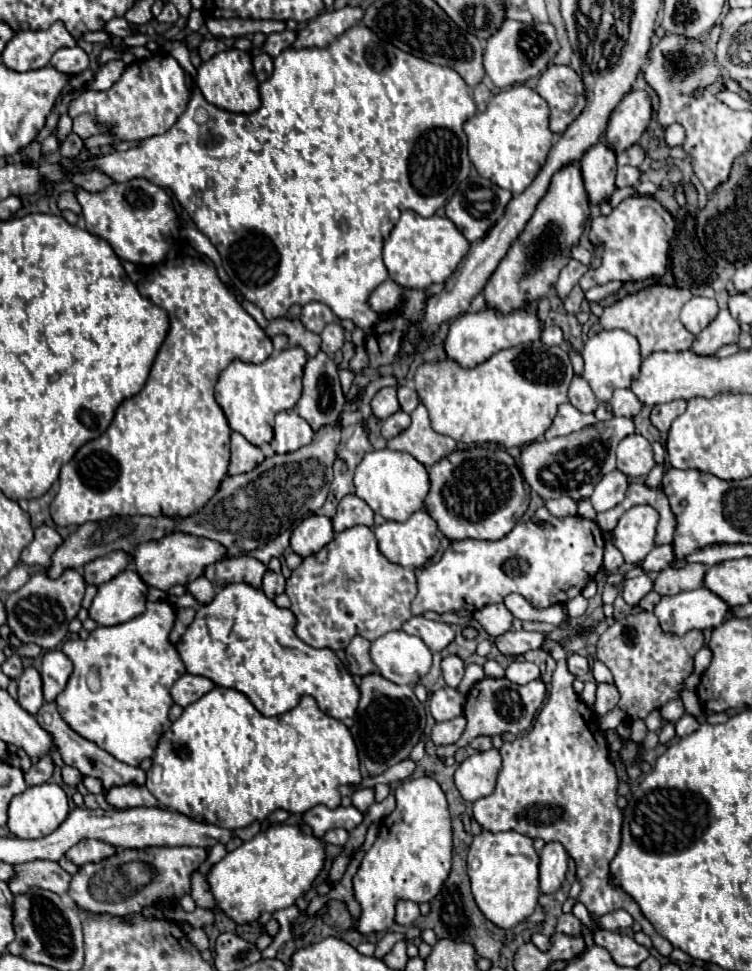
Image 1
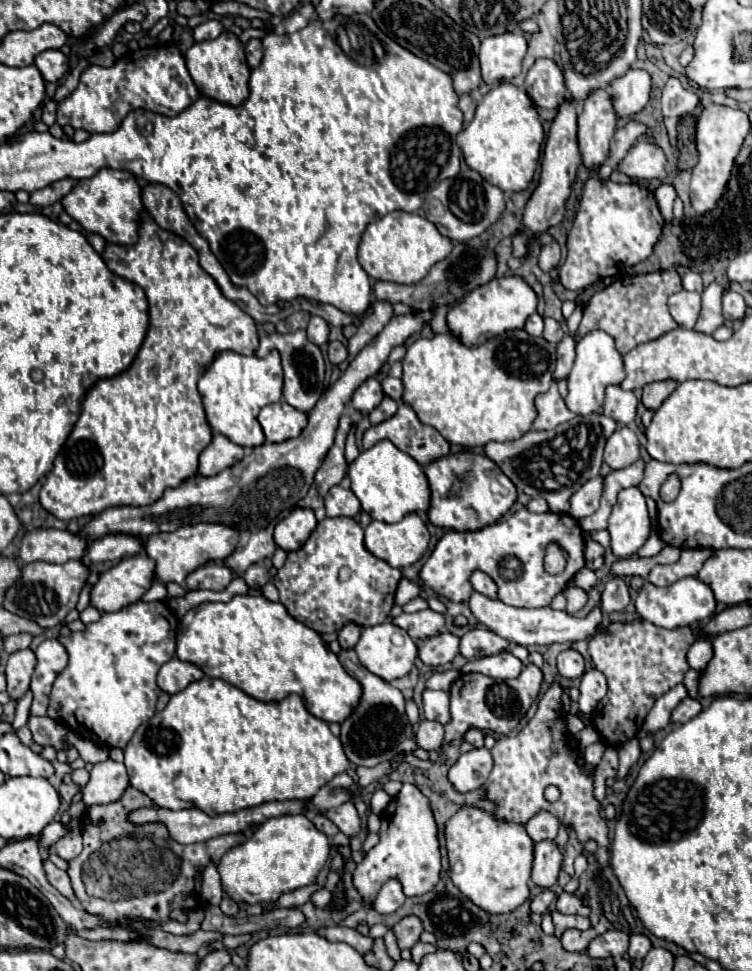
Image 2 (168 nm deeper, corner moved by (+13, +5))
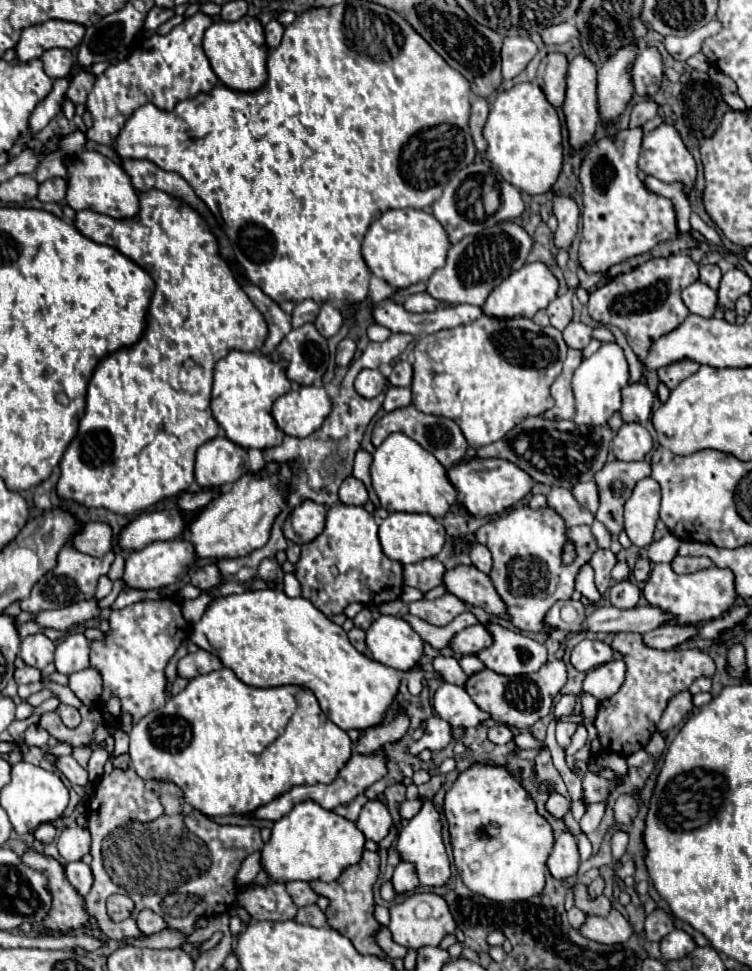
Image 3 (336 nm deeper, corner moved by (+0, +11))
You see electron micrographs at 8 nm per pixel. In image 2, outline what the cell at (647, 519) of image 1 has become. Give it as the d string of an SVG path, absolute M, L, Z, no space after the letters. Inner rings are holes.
M628 487L618 493L618 501L608 519L608 531L612 537L612 553L620 559L636 555L646 543L650 519L646 499L638 487Z

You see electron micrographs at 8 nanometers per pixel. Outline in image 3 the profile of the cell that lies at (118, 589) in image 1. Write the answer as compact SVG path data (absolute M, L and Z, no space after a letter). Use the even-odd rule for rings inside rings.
M183 539L157 541L141 551L133 551L127 555L123 583L127 589L161 589L171 583L177 583L179 577L189 569L189 565L193 565L193 561L195 561L195 551L191 543Z

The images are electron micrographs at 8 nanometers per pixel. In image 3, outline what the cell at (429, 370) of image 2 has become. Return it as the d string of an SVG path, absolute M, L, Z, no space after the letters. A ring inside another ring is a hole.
M479 317L469 325L423 335L415 345L413 363L413 405L429 415L453 419L463 431L467 443L475 449L503 439L517 423L527 417L543 415L553 407L549 395L551 383L561 375L567 345L555 327L537 327L531 319L495 319Z

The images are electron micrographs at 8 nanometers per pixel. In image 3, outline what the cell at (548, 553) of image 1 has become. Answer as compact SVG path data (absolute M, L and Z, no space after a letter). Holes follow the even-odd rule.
M529 505L513 509L505 517L487 521L469 537L453 537L453 555L469 553L471 545L475 543L485 545L493 555L491 579L497 593L511 611L511 623L531 633L547 633L543 631L543 615L547 607L551 607L559 599L571 597L571 593L575 591L573 581L577 571L585 563L589 563L591 555L597 551L597 543L589 525L577 525L567 529L563 517L551 507L531 509ZM565 539L571 539L577 545L577 559L569 567L563 567L559 563L559 551Z

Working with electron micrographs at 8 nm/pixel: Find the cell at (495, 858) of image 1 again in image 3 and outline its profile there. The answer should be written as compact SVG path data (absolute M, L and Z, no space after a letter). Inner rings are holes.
M473 765L463 771L445 795L453 859L471 891L497 903L525 901L545 887L547 857L553 849L553 829L535 811L529 793L503 767Z

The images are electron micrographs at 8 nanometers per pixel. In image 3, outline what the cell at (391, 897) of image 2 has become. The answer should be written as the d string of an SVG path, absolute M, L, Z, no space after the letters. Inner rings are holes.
M401 861L397 867L395 867L395 873L393 873L393 889L397 895L403 895L403 893L411 893L419 887L419 879L417 879L417 873L415 873L415 867L407 861Z

